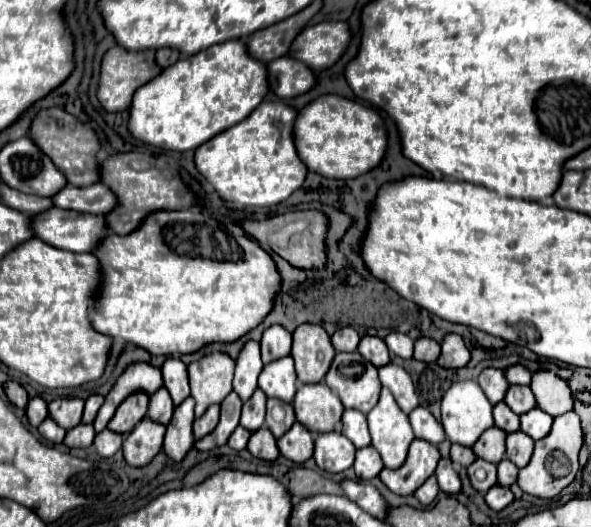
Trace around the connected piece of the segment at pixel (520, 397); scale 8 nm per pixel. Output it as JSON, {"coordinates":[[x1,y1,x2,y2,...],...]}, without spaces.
{"coordinates":[[511,384,509,392,505,392,505,400,503,400,515,414,527,412,531,408,535,408,535,396,531,392,529,386,519,386,519,384]]}

